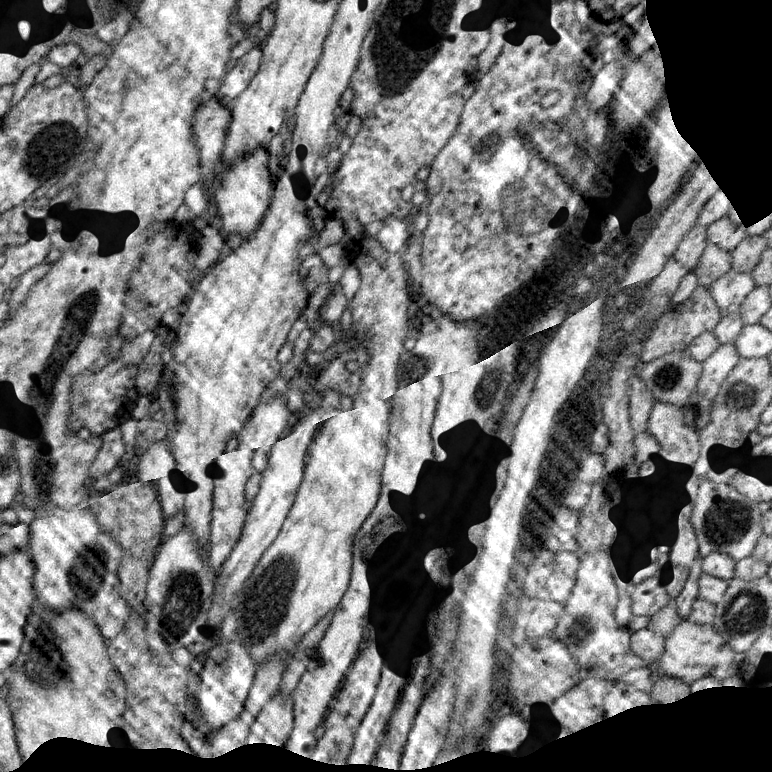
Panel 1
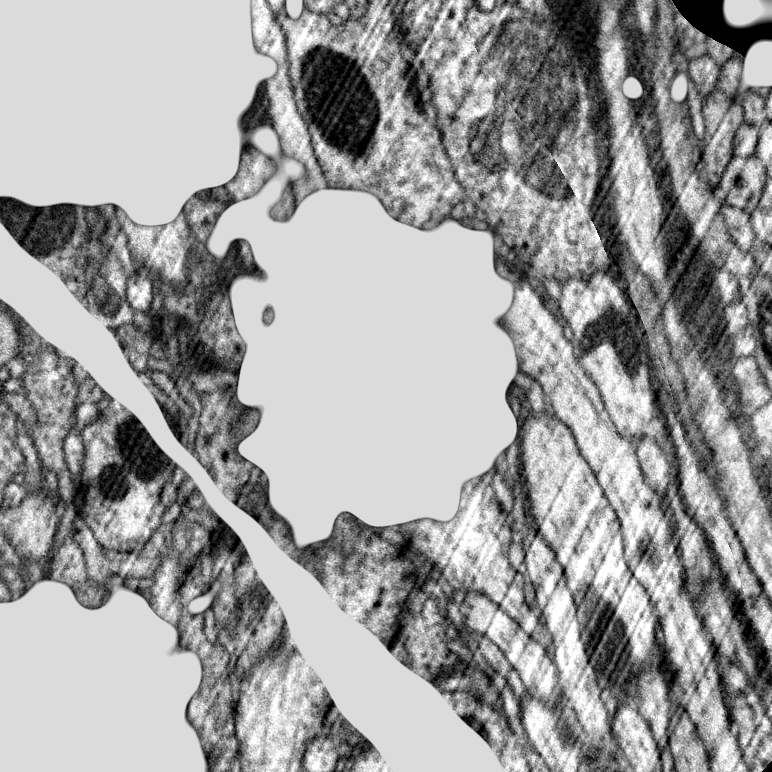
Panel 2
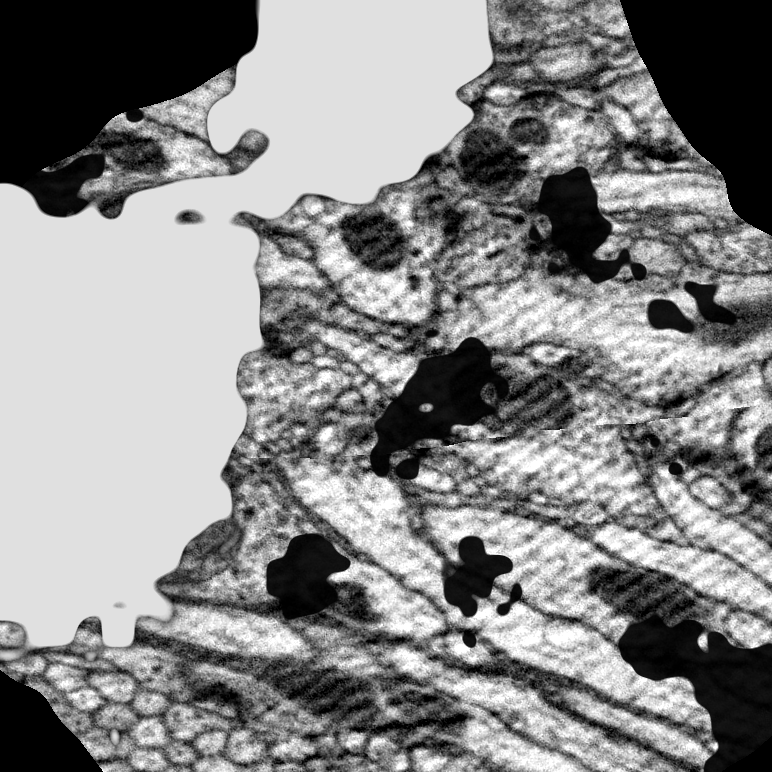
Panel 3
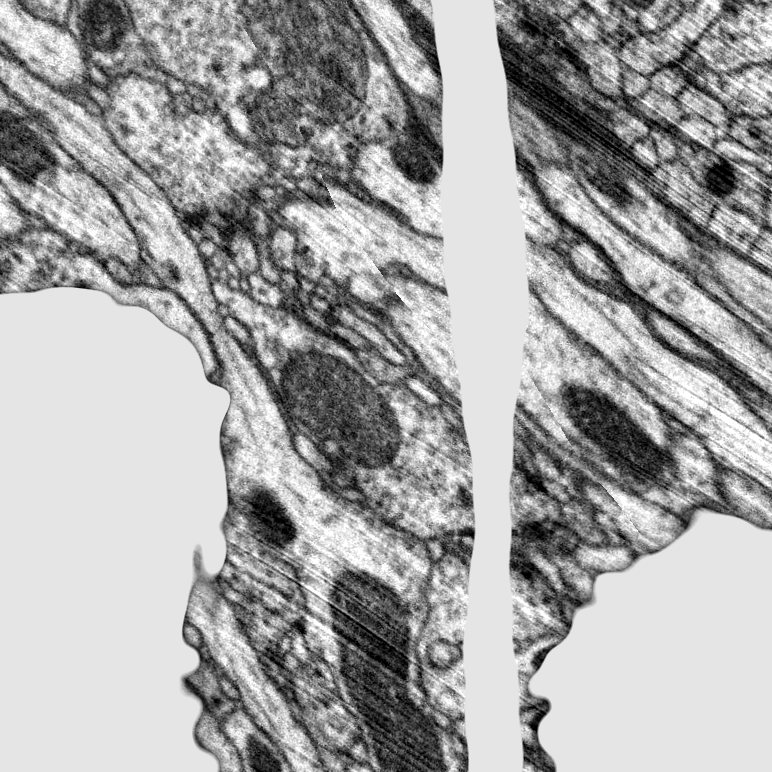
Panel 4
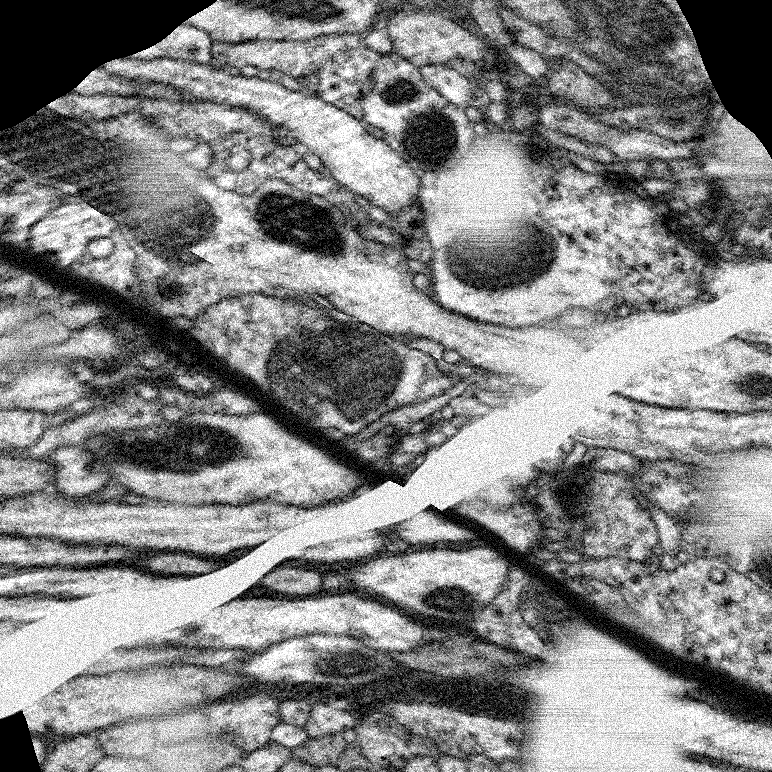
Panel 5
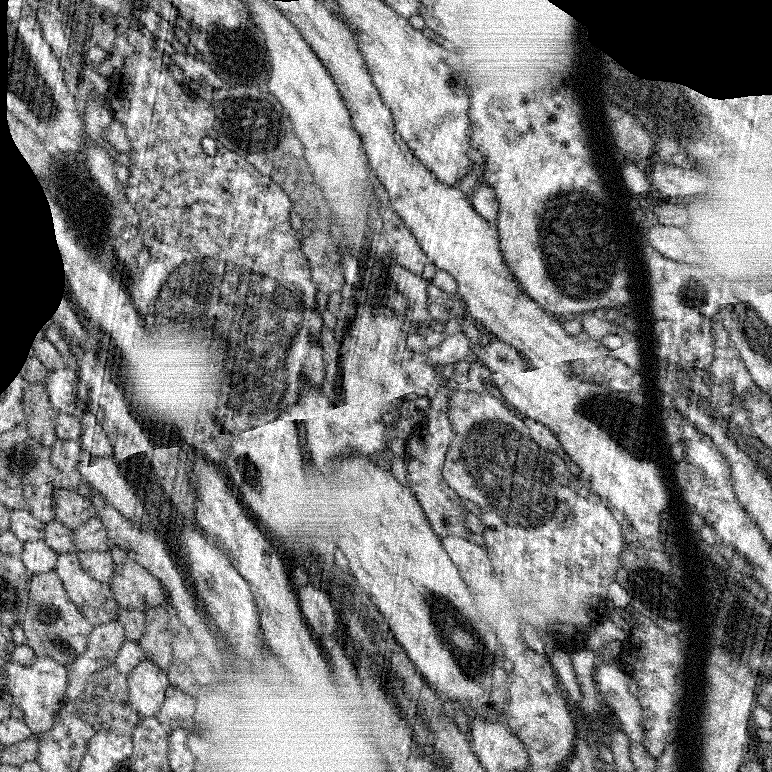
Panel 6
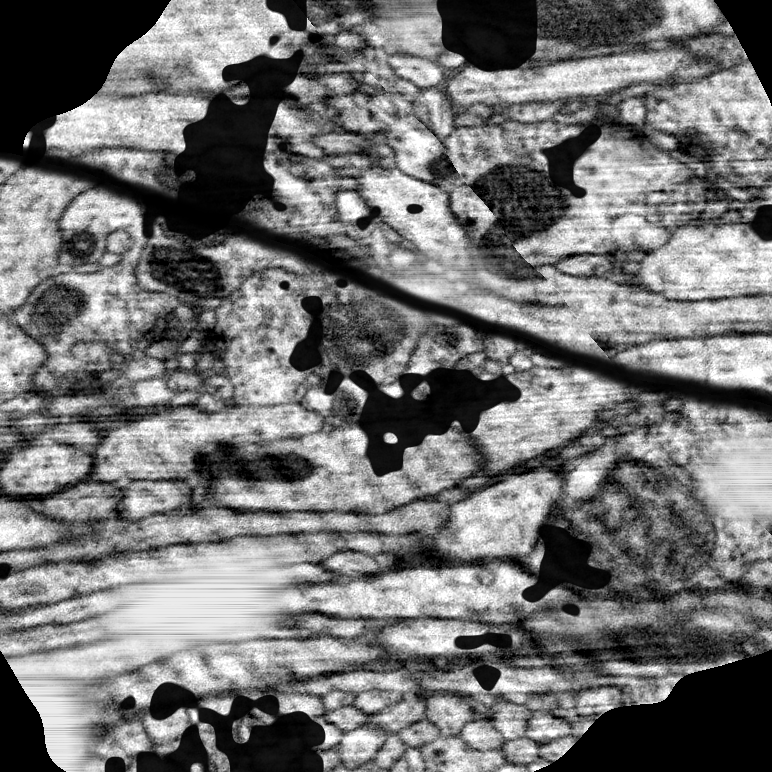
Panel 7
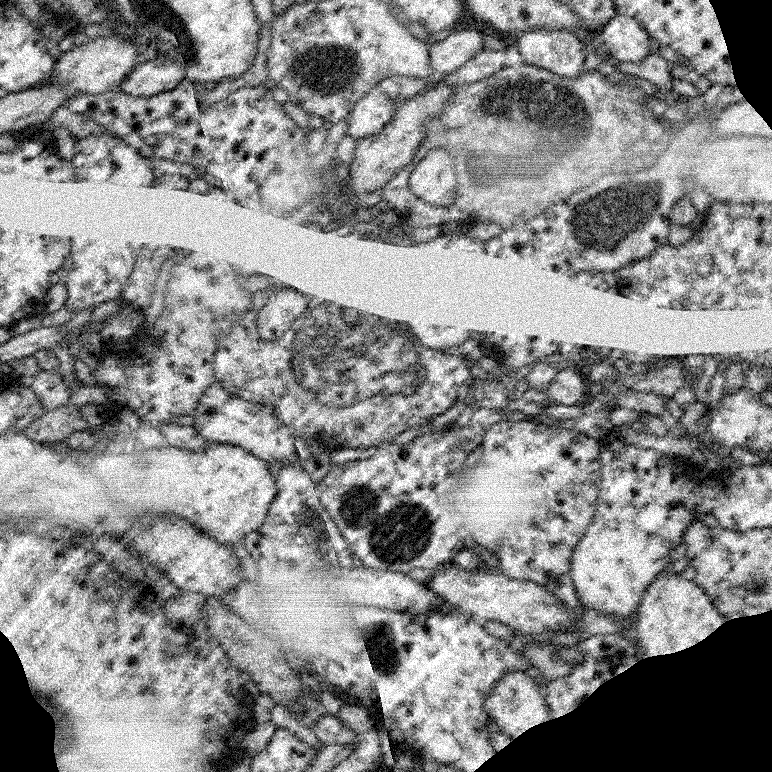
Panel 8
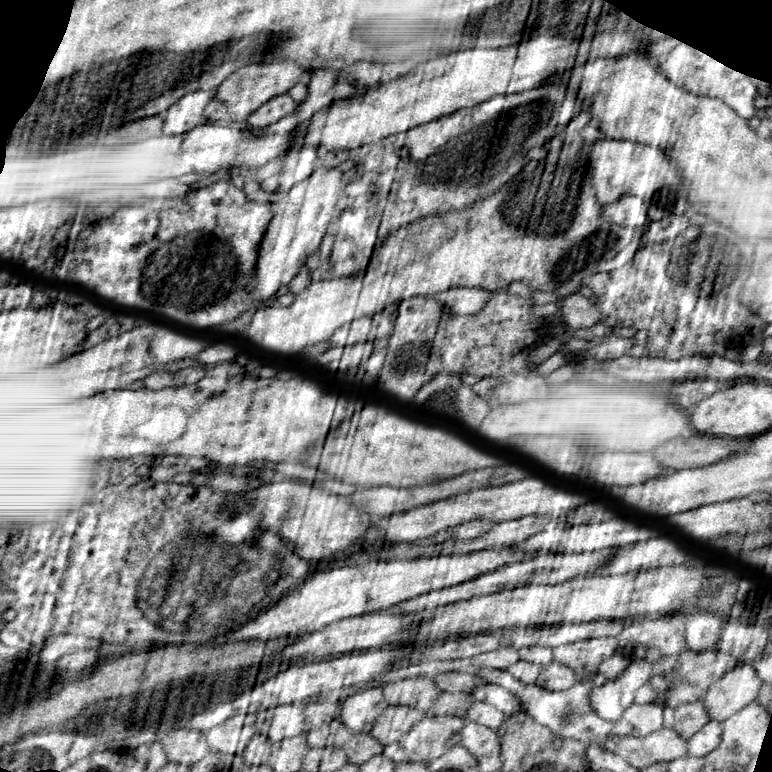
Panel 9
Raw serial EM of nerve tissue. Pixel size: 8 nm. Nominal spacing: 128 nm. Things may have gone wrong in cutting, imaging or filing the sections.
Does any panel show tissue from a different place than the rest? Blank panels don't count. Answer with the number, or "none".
8

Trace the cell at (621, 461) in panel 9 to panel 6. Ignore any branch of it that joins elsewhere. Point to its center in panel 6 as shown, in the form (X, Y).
(502, 756)

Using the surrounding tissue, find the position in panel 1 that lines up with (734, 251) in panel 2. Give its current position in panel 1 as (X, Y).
(622, 419)

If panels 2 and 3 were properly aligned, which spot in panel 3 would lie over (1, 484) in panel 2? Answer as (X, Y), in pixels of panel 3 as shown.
(544, 19)

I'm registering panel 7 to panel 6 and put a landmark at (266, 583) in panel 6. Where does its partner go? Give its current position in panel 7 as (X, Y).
(382, 596)

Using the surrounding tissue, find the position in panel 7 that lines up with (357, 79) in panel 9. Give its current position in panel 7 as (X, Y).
(347, 97)

